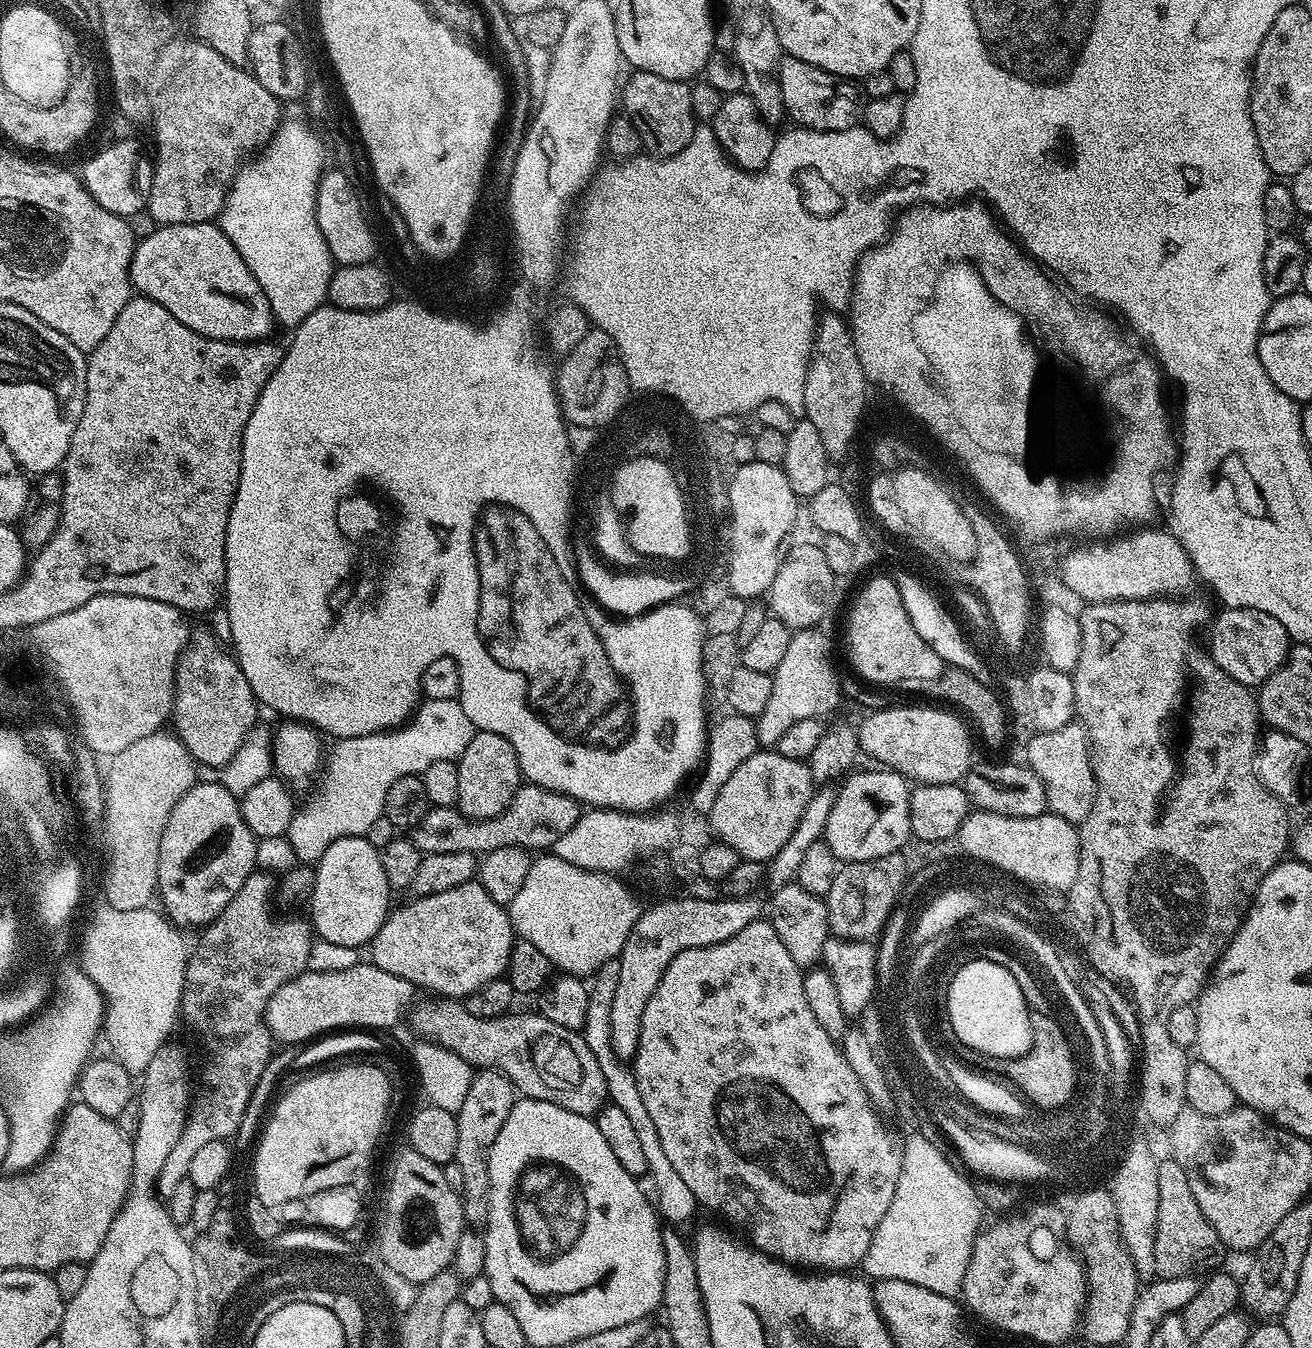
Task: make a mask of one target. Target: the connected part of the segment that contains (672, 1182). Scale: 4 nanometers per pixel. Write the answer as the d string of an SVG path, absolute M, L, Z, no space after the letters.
M619 959L611 960L603 964L591 977L586 1022L582 1029L582 1035L586 1046L590 1046L594 1058L598 1058L598 1066L602 1066L602 1076L606 1078L609 1101L622 1106L622 1110L630 1117L630 1123L634 1125L634 1130L638 1133L638 1142L646 1154L650 1180L656 1183L654 1200L658 1205L659 1215L665 1221L668 1219L669 1225L681 1226L680 1224L686 1223L698 1211L696 1199L694 1194L690 1194L690 1186L686 1186L686 1182L682 1182L678 1170L674 1170L674 1165L666 1159L666 1154L662 1150L662 1142L658 1142L658 1130L654 1126L653 1120L650 1119L650 1113L646 1111L646 1106L642 1102L642 1094L638 1094L635 1071L625 1061L616 1057L614 1046L610 1042L610 1006L614 1002L614 990L618 987L619 969Z

